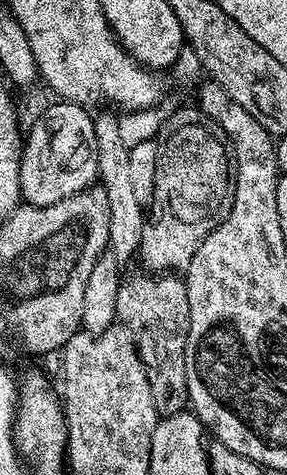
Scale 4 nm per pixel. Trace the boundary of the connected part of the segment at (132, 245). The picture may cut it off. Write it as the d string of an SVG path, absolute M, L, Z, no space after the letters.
M114 112L98 114L95 117L95 142L97 143L97 159L99 160L98 180L105 186L109 195L109 239L110 252L114 253L120 263L135 261L139 252L145 207L137 199L137 191L133 191L133 182L129 175L130 149L121 143L121 127L119 117Z

